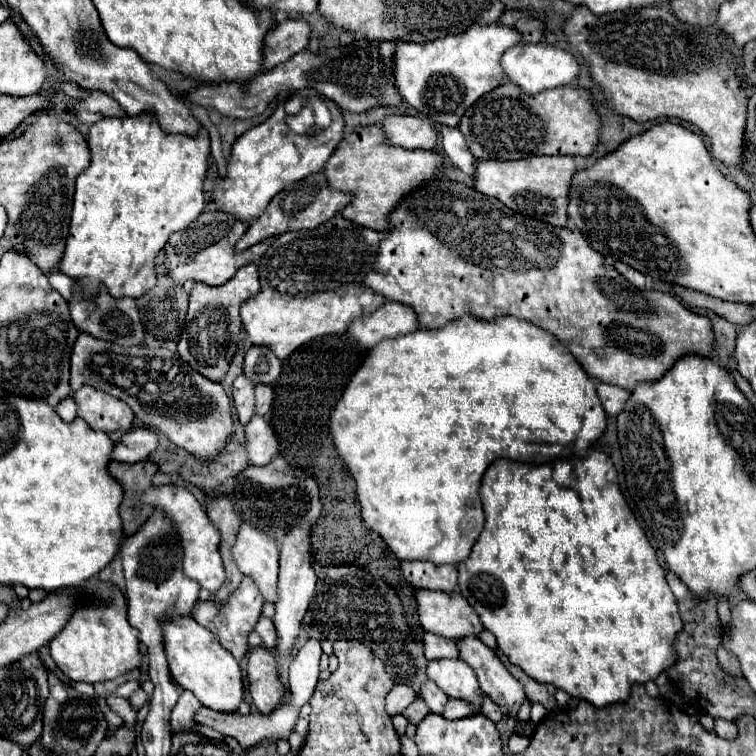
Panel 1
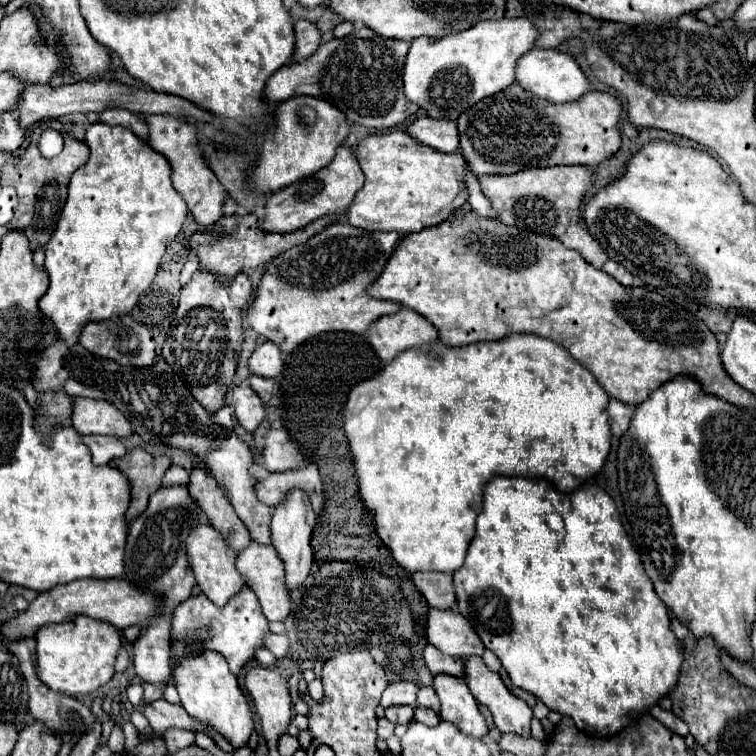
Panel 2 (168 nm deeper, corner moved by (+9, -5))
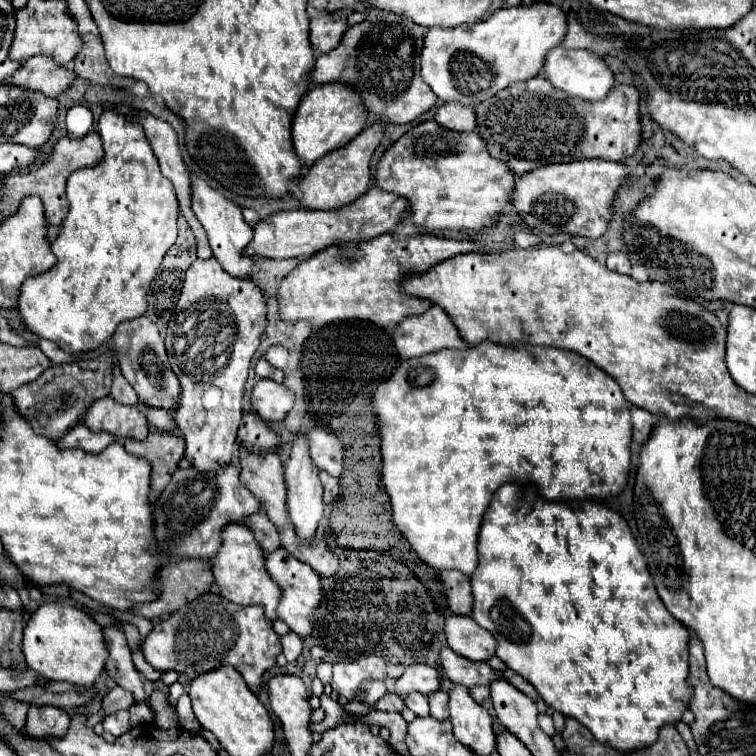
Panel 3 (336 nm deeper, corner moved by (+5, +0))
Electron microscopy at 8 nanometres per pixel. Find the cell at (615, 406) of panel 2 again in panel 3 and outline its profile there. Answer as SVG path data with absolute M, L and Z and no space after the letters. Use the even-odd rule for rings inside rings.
M632 408L632 422L634 422L634 442L646 444L646 440L650 438L650 432L654 430L654 424L658 422L658 416L642 408Z

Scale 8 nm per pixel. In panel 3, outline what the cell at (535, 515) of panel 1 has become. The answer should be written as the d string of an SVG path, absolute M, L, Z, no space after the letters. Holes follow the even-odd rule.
M504 484L494 494L494 502L490 504L490 510L484 516L482 530L478 536L478 554L480 554L480 566L472 574L472 592L474 592L472 618L490 634L494 634L498 642L498 652L496 652L498 658L518 676L528 680L550 708L562 712L566 718L576 718L582 726L586 726L594 734L598 742L610 744L620 752L646 748L646 744L652 744L658 738L658 728L662 728L662 724L676 724L682 720L682 714L684 710L688 710L692 698L692 688L686 682L690 632L682 622L678 622L666 610L666 606L658 598L644 556L638 550L638 544L628 524L618 512L592 500L568 500L568 502L542 500L534 486L522 490L518 484Z

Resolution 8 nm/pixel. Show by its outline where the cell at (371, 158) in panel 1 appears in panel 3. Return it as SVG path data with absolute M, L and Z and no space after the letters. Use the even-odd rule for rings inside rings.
M428 120L412 128L382 156L380 166L376 170L376 184L382 190L404 196L410 204L410 214L406 218L410 218L416 226L424 230L488 228L498 222L498 218L504 214L504 208L514 198L514 174L510 174L506 162L486 152L486 144L482 144L478 132L450 132L436 124L436 120Z

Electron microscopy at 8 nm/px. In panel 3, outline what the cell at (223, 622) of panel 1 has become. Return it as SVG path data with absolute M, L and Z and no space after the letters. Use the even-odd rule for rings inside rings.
M204 594L194 602L180 608L170 618L154 624L152 632L142 642L146 662L156 670L176 670L186 674L188 680L222 666L234 666L258 696L262 688L262 676L276 666L276 658L282 654L280 636L274 632L272 622L266 624L264 610L258 606L238 606L218 594Z

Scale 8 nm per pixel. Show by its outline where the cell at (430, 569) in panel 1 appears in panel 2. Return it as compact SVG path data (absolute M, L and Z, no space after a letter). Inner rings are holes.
M428 571L428 573L412 573L412 581L416 589L424 595L428 605L438 609L450 609L456 603L452 575Z

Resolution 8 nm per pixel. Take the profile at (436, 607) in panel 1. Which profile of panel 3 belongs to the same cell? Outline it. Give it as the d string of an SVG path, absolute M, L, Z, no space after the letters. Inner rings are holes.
M450 616L446 620L444 634L448 646L468 660L486 662L496 654L498 644L494 636L478 626L470 616Z

